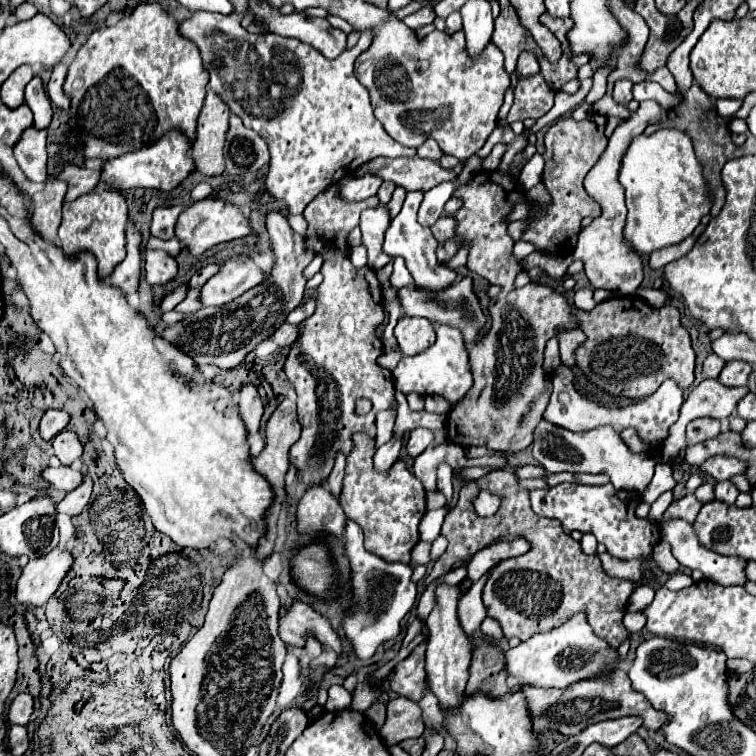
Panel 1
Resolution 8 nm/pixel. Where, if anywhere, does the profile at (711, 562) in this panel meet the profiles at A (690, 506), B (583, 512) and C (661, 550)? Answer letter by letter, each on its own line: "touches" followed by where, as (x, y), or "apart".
A: touches (680, 518)
B: touches (659, 531)
C: touches (671, 550)

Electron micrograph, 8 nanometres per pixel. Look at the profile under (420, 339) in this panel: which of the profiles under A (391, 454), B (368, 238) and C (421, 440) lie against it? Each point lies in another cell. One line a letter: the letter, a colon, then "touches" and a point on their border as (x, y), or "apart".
A: apart
B: apart
C: apart

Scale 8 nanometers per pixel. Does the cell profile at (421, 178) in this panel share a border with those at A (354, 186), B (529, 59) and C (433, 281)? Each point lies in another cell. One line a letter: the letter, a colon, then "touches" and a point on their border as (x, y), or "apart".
A: touches (372, 173)
B: apart
C: touches (416, 190)

